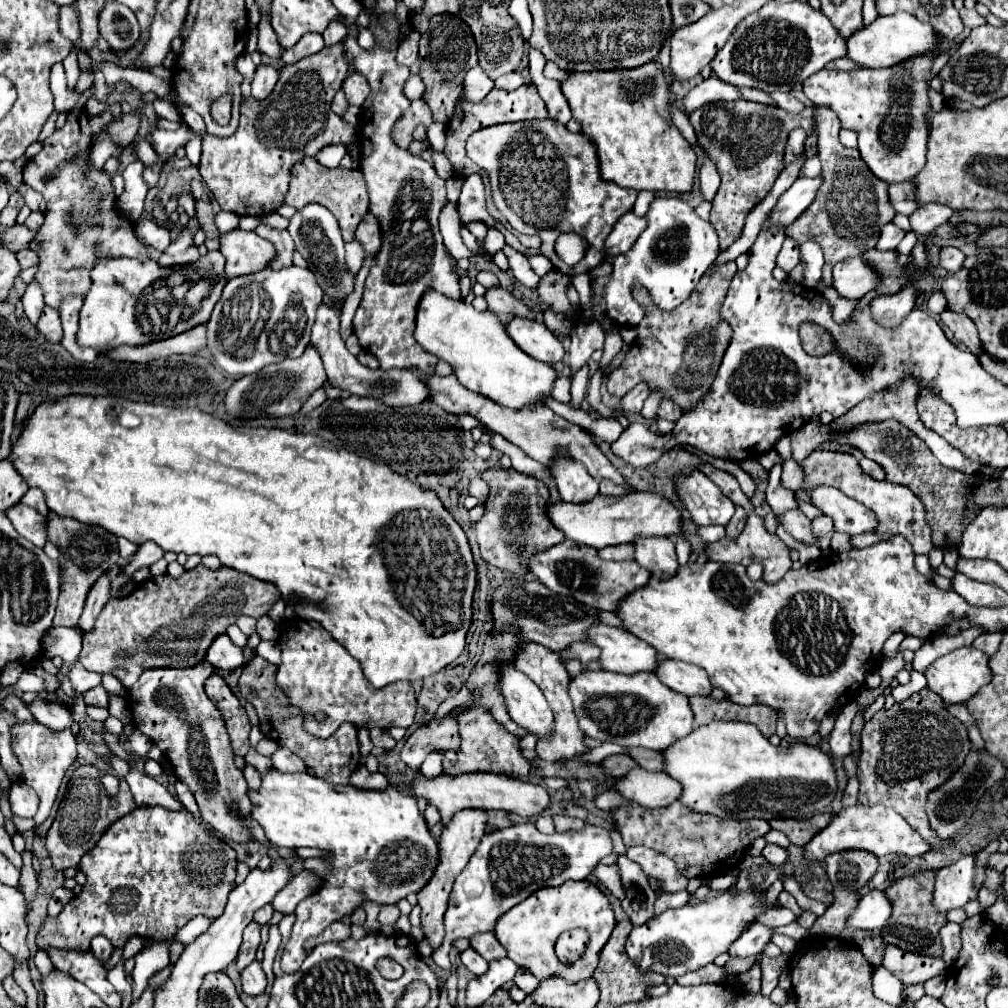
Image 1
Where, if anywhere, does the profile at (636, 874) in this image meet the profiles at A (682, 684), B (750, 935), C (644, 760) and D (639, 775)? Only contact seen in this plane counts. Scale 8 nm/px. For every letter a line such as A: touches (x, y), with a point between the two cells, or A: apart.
A: apart
B: apart
C: apart
D: apart

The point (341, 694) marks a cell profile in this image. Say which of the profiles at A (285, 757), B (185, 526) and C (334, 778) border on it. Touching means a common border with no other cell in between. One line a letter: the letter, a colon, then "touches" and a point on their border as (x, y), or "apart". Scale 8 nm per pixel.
A: apart
B: touches (359, 663)
C: touches (303, 714)

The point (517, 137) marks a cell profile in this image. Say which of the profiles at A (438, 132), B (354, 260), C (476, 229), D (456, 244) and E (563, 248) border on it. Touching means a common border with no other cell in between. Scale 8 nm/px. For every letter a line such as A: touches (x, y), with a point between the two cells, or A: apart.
A: apart
B: apart
C: touches (477, 220)
D: touches (458, 213)
E: touches (558, 254)

